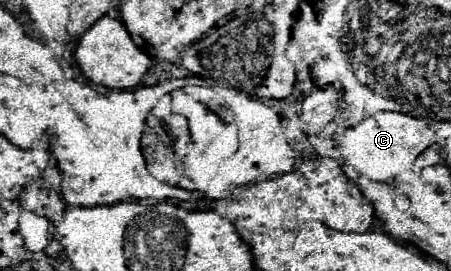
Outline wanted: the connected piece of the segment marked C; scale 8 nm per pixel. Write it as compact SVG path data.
M387 110L365 118L361 124L345 128L345 132L337 136L337 146L341 148L343 160L353 166L361 176L375 182L387 182L409 168L415 162L417 154L431 146L431 138L433 128L425 126L421 120Z

